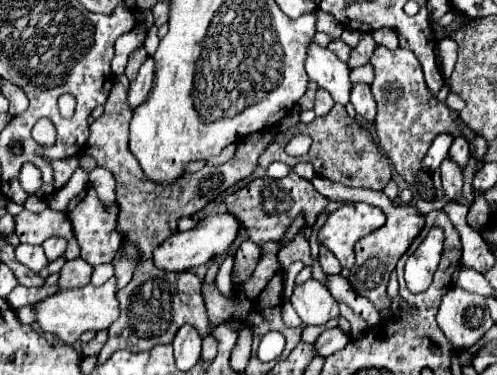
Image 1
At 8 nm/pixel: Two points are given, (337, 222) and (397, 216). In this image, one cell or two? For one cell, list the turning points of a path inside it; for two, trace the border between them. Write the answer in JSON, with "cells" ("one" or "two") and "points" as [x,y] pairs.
{"cells":"two","points":[[350,269],[355,264],[356,243],[366,235],[379,230],[386,223],[387,215],[376,206]]}

